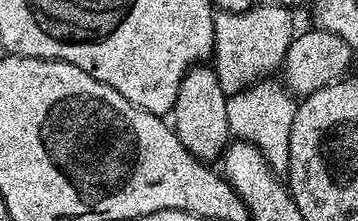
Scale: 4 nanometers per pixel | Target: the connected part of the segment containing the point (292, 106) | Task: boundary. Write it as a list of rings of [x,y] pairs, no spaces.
[[[263,79],[240,92],[229,94],[225,101],[231,136],[257,146],[270,167],[278,173],[289,168],[292,121],[298,109],[297,100],[279,85],[274,79]]]

